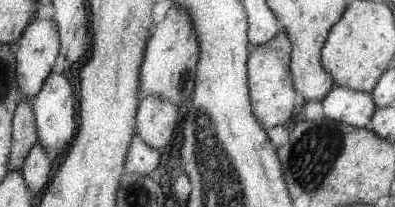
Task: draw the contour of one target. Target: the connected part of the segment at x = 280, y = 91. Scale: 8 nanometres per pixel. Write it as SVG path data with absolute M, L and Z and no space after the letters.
M281 31L275 38L265 44L256 46L251 53L248 62L248 79L250 80L250 98L254 108L255 118L266 130L275 128L276 124L284 124L290 120L296 108L296 92L294 82L290 78L291 70L288 70L290 61L290 42L288 36Z

